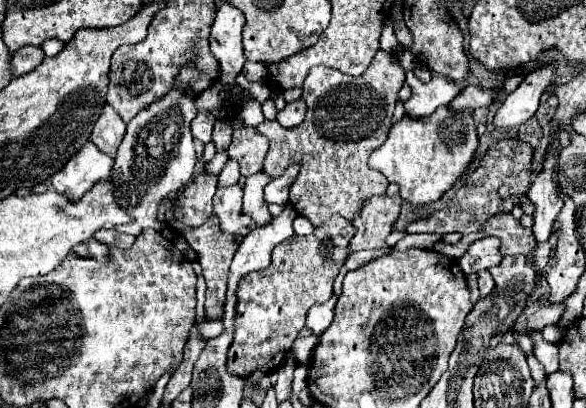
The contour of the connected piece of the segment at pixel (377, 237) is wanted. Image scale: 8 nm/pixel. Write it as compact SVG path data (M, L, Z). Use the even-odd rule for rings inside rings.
M372 197L364 203L360 215L352 221L356 227L356 235L350 241L348 253L362 251L362 249L382 249L392 251L386 245L386 237L394 231L394 223L400 215L400 197Z

